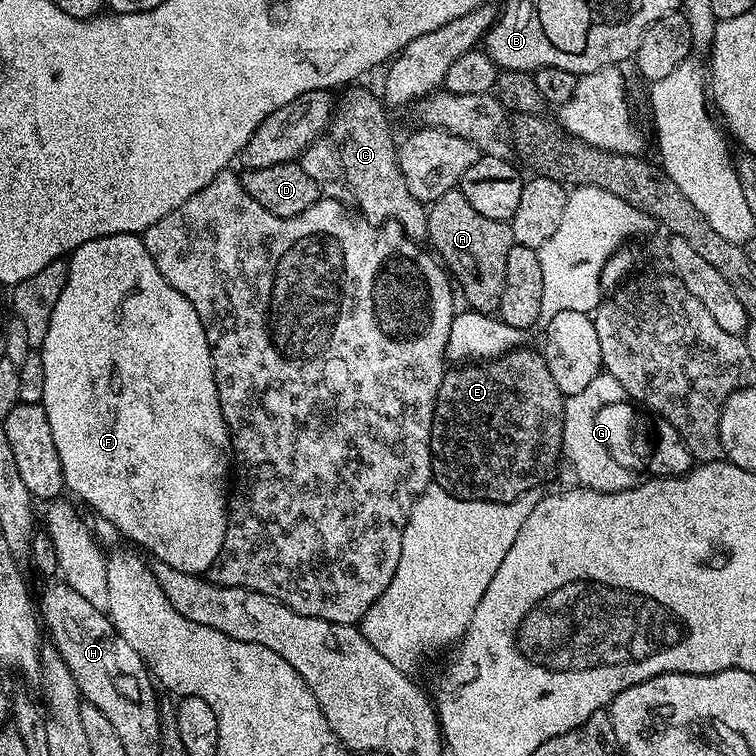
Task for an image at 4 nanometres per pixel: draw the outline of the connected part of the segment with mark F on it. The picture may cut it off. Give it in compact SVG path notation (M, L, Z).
M131 232L94 238L82 246L78 246L75 252L67 257L67 262L68 277L66 278L66 286L62 290L62 298L58 298L57 304L54 305L54 314L50 314L50 330L46 330L46 338L44 339L42 347L39 349L39 354L42 358L42 367L46 370L46 390L44 391L42 403L46 410L46 418L50 422L50 434L54 434L54 446L58 446L58 458L62 462L64 487L69 493L72 491L73 494L77 496L77 498L75 497L77 501L85 500L85 502L97 512L95 514L97 517L109 520L112 525L116 527L117 533L119 533L121 537L129 536L134 543L141 544L148 552L153 552L153 557L155 557L156 560L161 560L170 566L174 566L174 570L194 572L197 574L207 573L222 550L222 542L226 534L226 526L228 525L230 457L233 455L233 450L232 436L229 434L228 427L224 421L222 406L218 398L218 390L216 389L216 379L214 378L214 370L212 369L212 351L208 345L206 330L204 329L204 324L200 320L198 310L194 310L194 306L190 306L190 302L186 302L186 298L182 294L178 294L178 290L174 290L174 286L170 286L170 282L166 282L166 278L162 278L158 266L154 266L154 258L150 258L150 254L146 250L143 239L141 239L139 235Z

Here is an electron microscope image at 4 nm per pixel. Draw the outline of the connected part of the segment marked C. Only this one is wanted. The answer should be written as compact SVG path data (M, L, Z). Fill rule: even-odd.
M362 84L351 85L343 92L329 124L328 137L338 149L349 193L353 198L355 196L359 213L371 224L399 223L412 239L425 239L428 232L427 207L410 194L397 162L398 146L390 130L384 102L377 93L375 95Z

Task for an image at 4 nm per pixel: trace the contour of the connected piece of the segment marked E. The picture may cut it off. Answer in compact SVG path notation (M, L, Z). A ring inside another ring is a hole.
M528 347L514 348L487 362L454 366L444 373L432 419L432 479L459 500L512 504L523 492L538 487L562 460L566 397L558 390L543 355Z

